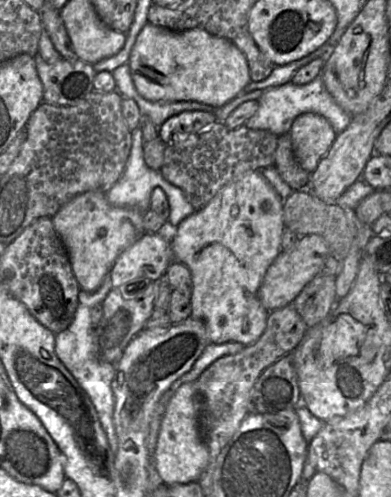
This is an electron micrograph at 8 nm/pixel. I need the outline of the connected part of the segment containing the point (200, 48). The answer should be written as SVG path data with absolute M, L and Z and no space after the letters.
M147 23L135 41L128 61L133 83L138 93L152 102L196 101L213 107L221 107L241 95L241 91L251 82L248 62L242 51L230 40L210 34L202 28L192 28L184 31L173 31L168 28Z

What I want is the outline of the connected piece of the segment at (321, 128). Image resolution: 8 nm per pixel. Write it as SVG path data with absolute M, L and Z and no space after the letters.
M313 112L297 116L289 134L299 165L310 174L317 169L338 135L325 117Z

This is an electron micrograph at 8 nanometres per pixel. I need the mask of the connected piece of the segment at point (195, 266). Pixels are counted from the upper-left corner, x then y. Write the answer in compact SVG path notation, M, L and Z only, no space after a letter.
M250 170L220 188L204 207L178 225L175 235L170 236L173 259L187 265L191 271L191 317L204 323L209 343L240 342L249 346L263 334L269 312L262 306L258 291L268 267L281 252L285 228L283 203L259 170Z

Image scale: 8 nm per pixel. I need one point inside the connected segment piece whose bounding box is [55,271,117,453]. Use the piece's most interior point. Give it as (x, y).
(74, 346)

